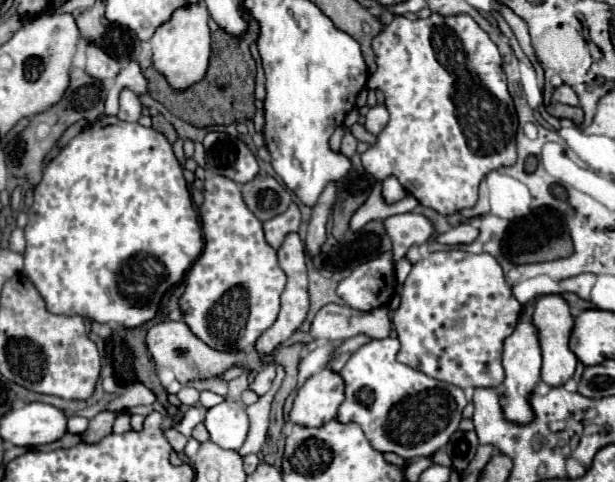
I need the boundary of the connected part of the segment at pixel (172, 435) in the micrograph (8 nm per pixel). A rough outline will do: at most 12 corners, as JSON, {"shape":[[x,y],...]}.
{"shape":[[165,424],[165,436],[175,452],[183,452],[187,438],[171,426]]}

